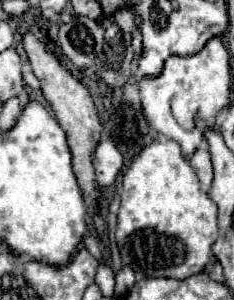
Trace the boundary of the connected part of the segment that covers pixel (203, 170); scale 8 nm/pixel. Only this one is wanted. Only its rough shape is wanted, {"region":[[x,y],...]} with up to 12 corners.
{"region":[[201,146],[191,158],[203,192],[211,190],[211,154]]}

